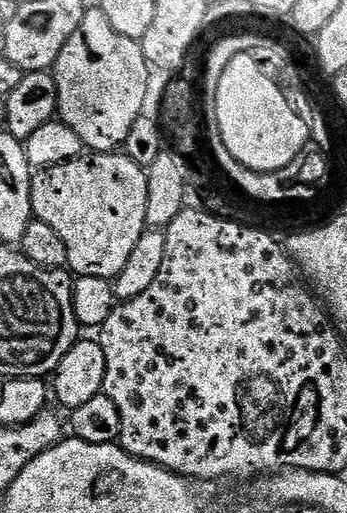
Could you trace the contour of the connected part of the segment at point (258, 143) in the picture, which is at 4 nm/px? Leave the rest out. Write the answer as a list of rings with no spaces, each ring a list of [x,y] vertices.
[[[245,52],[232,58],[232,62],[224,66],[224,74],[220,74],[220,86],[212,92],[214,96],[212,116],[216,121],[217,135],[224,138],[224,146],[228,146],[236,162],[257,172],[275,172],[288,166],[288,162],[292,162],[292,158],[300,154],[300,150],[312,136],[312,128],[302,128],[302,124],[298,124],[298,116],[294,116],[290,108],[286,108],[286,100],[278,96],[279,90],[280,86],[276,86],[272,78],[262,76],[262,72],[258,72],[258,64],[254,64],[254,60],[250,60],[250,55]]]

